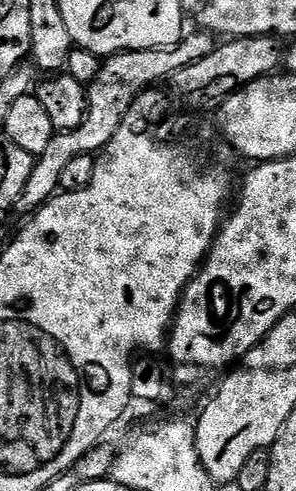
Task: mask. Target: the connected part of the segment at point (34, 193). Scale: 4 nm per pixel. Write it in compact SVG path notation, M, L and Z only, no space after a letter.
M206 32L194 33L188 33L175 46L156 50L126 50L124 54L113 54L102 59L97 76L87 86L85 120L81 120L78 128L56 132L53 140L49 140L49 148L45 148L45 152L36 157L33 173L29 175L29 184L25 184L25 192L21 192L19 197L18 213L30 216L55 197L59 190L62 170L77 156L98 155L106 150L113 136L117 136L121 120L125 120L131 105L146 90L158 87L158 82L166 83L174 74L181 72L181 68L197 60L205 60L205 56L215 50L216 35Z

